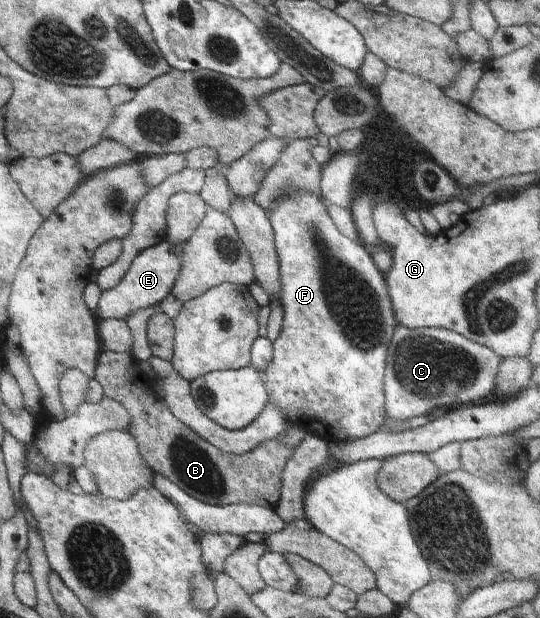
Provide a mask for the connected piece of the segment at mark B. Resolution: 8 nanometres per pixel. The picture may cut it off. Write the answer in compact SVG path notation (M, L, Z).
M104 349L95 369L98 383L106 397L119 401L131 417L129 431L137 441L138 451L155 473L162 474L177 485L184 493L213 506L230 504L250 504L274 509L281 496L282 472L286 462L296 448L283 444L283 435L259 443L252 451L242 455L224 454L196 435L185 423L172 415L167 403L154 391L149 375L146 375L131 352L116 352Z

